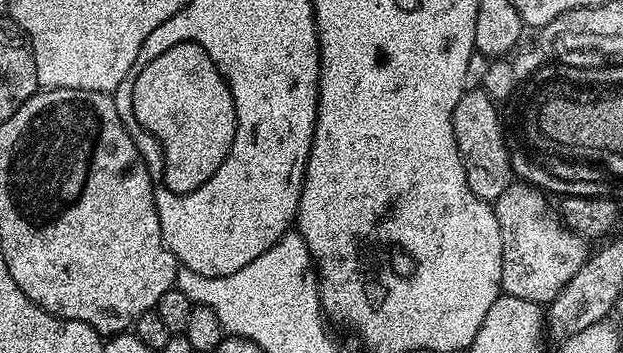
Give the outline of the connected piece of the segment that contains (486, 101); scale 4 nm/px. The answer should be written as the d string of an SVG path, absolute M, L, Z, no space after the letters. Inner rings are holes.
M470 88L463 93L454 113L454 135L464 164L468 186L476 197L493 203L512 185L510 152L507 135L502 135L502 118L498 115L495 99L481 88Z

